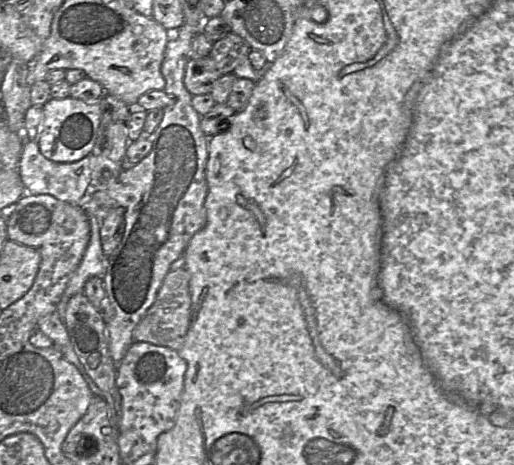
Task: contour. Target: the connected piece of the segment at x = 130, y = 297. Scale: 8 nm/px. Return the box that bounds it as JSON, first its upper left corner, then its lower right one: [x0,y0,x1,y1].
[87,23,210,364]

